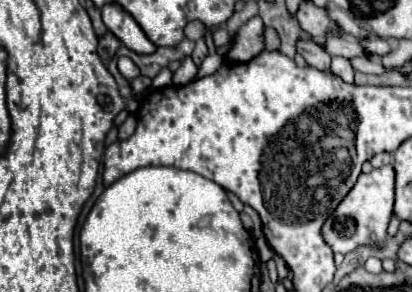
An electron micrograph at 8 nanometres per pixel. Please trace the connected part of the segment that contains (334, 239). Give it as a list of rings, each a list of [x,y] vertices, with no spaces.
[[[391,165],[361,173],[353,189],[343,197],[337,209],[327,217],[321,227],[325,243],[335,253],[349,253],[359,245],[381,245],[387,237],[387,225],[395,203],[395,171]]]

